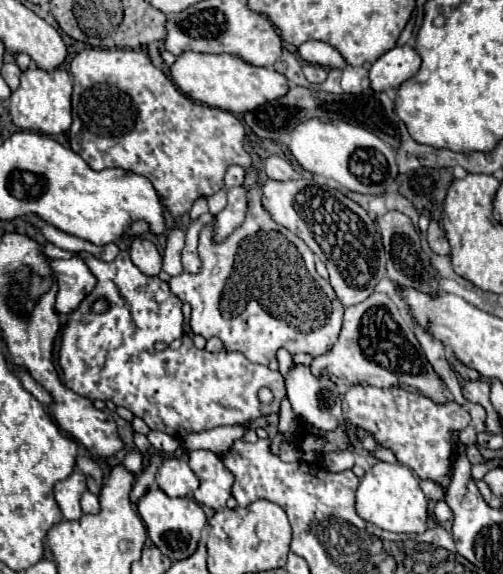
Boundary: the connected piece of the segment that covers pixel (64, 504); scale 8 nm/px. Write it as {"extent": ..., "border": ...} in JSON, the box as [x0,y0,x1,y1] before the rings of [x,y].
{"extent":[55,469,87,519],"border":[[[77,469],[67,479],[59,481],[55,485],[55,501],[57,501],[57,505],[59,505],[65,519],[77,519],[77,517],[83,515],[79,499],[85,491],[87,491],[85,475]]]}

